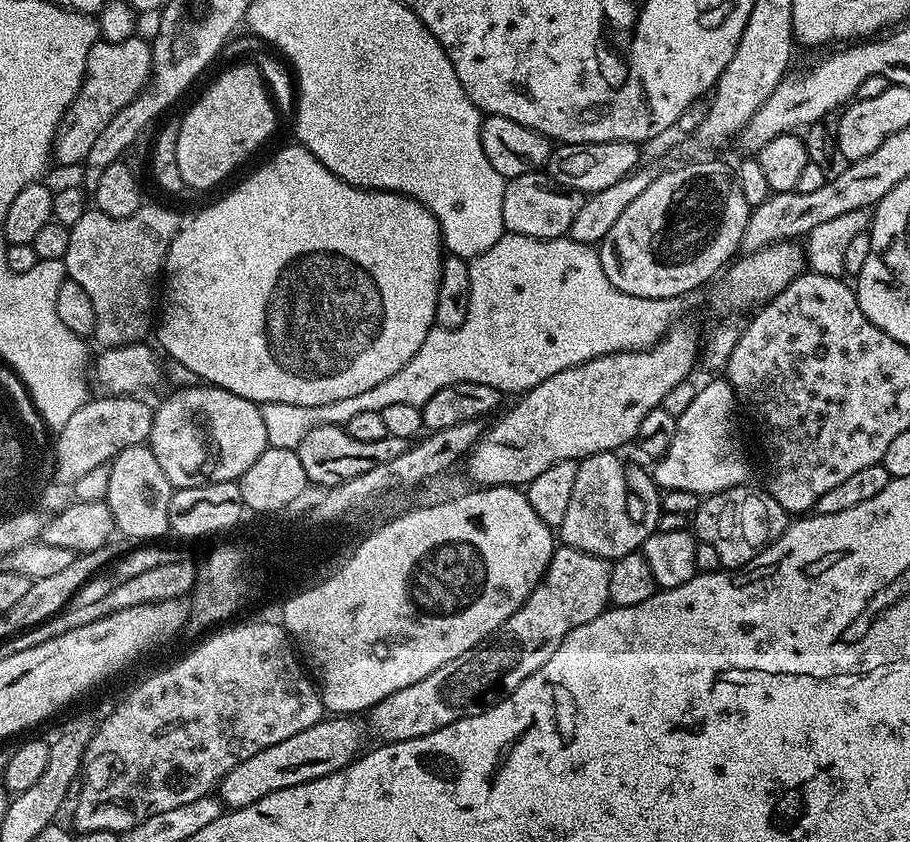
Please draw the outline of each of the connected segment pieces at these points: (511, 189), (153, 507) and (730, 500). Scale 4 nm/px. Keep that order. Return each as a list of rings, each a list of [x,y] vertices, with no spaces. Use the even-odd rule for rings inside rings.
[[[547,171],[527,172],[521,176],[511,177],[504,185],[502,194],[502,222],[508,232],[513,232],[519,236],[529,236],[539,240],[557,240],[559,236],[568,236],[570,222],[578,215],[578,210],[582,210],[584,196],[575,192],[572,188],[562,186],[548,175]]]
[[[142,443],[122,450],[110,461],[108,469],[110,486],[106,486],[104,500],[116,523],[115,531],[135,542],[169,535],[170,502],[174,489],[162,466],[158,466],[158,458],[154,458],[151,447]]]
[[[739,484],[701,499],[690,524],[699,543],[714,546],[721,569],[745,568],[764,548],[769,548],[785,532],[790,523],[790,513],[782,510],[778,502],[763,487],[752,488]],[[696,527],[696,528],[695,528]]]

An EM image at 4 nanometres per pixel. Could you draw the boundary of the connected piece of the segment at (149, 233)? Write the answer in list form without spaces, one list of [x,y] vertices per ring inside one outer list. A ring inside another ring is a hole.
[[[148,202],[141,203],[138,211],[130,214],[130,218],[110,218],[110,214],[85,210],[82,218],[69,227],[70,246],[66,246],[62,263],[67,279],[78,282],[94,305],[94,340],[100,343],[101,349],[141,343],[145,339],[144,335],[153,331],[152,291],[155,288],[157,291],[158,281],[164,271],[164,260],[181,227],[182,219],[178,213]]]

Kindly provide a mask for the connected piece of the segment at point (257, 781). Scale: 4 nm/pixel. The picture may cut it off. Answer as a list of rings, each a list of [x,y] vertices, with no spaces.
[[[348,714],[319,720],[310,726],[310,730],[302,730],[294,734],[294,738],[286,738],[286,742],[278,742],[275,746],[266,746],[266,750],[258,750],[258,754],[246,758],[246,762],[238,762],[238,766],[220,780],[219,799],[225,809],[241,808],[258,802],[258,798],[266,798],[266,794],[274,794],[274,790],[286,790],[290,786],[334,774],[365,751],[364,732],[366,736],[365,721]]]

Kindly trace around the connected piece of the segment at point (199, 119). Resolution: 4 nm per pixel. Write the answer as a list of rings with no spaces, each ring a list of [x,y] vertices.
[[[236,62],[228,66],[179,121],[178,171],[189,189],[214,187],[271,138],[276,128],[276,108],[268,97],[263,74],[254,65]]]

